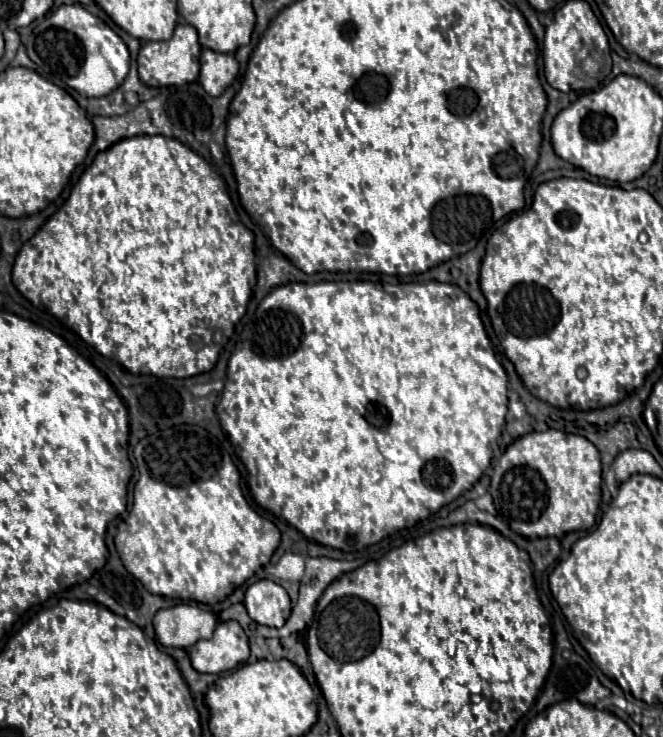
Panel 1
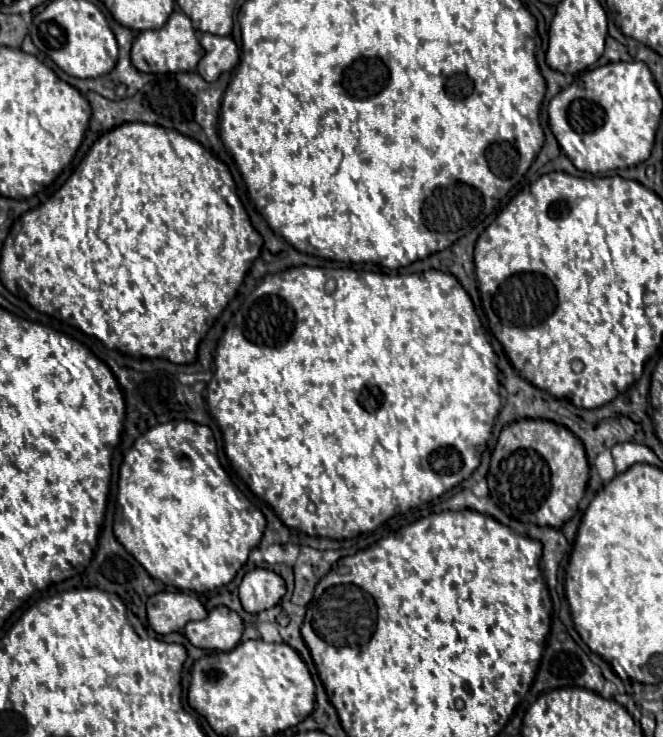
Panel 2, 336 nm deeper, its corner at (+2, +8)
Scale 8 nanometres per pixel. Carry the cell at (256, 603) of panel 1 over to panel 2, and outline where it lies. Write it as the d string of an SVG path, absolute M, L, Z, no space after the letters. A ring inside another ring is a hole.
M254 568L246 572L238 588L240 602L244 610L250 614L258 614L262 610L276 606L284 592L286 592L284 580L276 572L266 568Z

